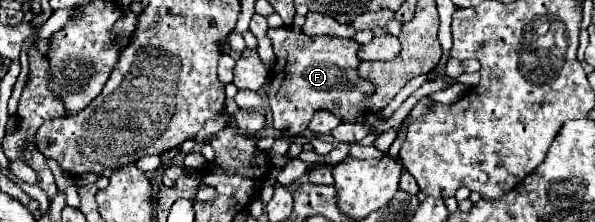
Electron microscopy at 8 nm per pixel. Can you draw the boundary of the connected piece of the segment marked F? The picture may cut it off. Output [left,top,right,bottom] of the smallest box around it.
[264,19,372,159]

